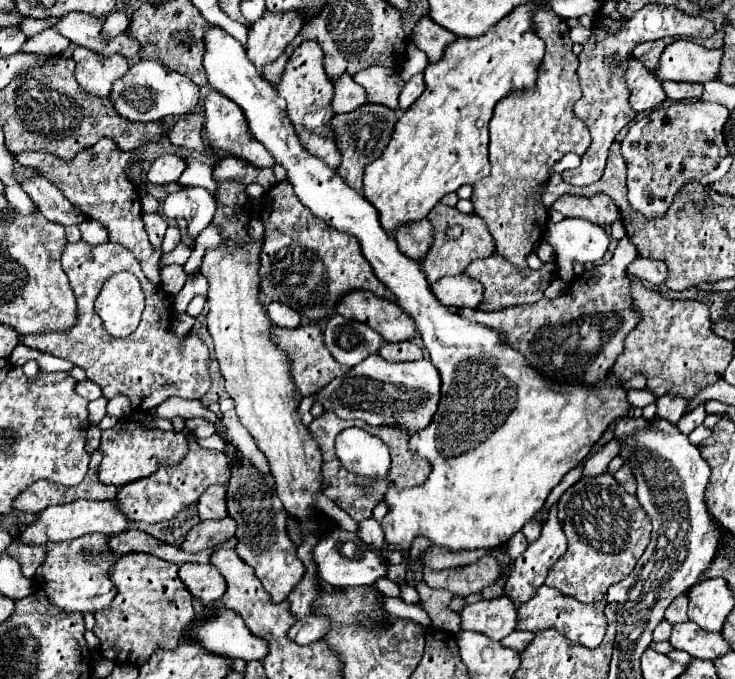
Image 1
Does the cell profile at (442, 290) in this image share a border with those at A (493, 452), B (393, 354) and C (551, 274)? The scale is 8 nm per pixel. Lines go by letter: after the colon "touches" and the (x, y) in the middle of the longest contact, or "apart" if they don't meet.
A: touches (438, 300)
B: apart
C: touches (478, 282)

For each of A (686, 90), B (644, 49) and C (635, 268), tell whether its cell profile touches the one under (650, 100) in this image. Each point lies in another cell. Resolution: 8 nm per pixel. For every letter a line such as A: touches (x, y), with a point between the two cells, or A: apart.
A: touches (664, 90)
B: touches (644, 65)
C: apart

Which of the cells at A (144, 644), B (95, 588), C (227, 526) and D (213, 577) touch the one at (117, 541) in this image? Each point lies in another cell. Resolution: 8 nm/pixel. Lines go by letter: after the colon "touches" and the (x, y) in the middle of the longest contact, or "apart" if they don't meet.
A: touches (149, 554)
B: touches (110, 547)
C: touches (195, 553)
D: touches (194, 561)

